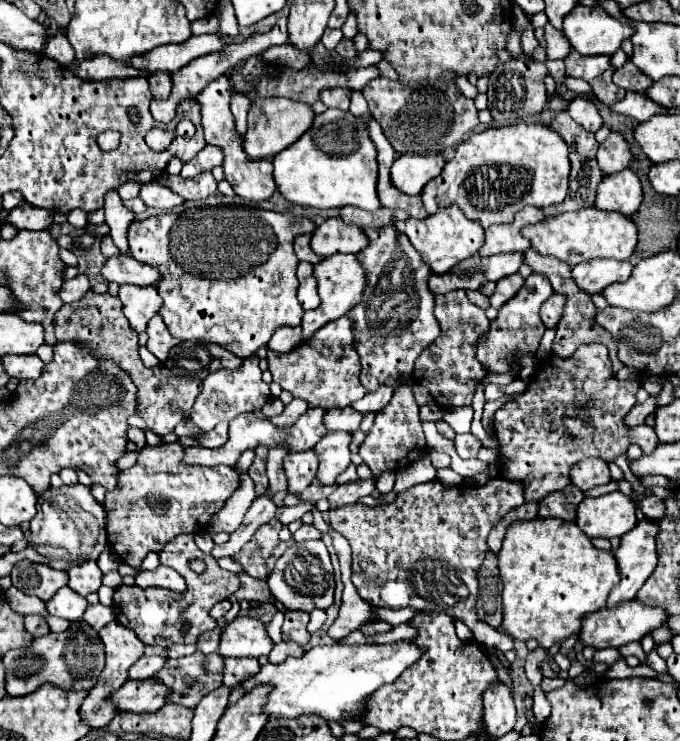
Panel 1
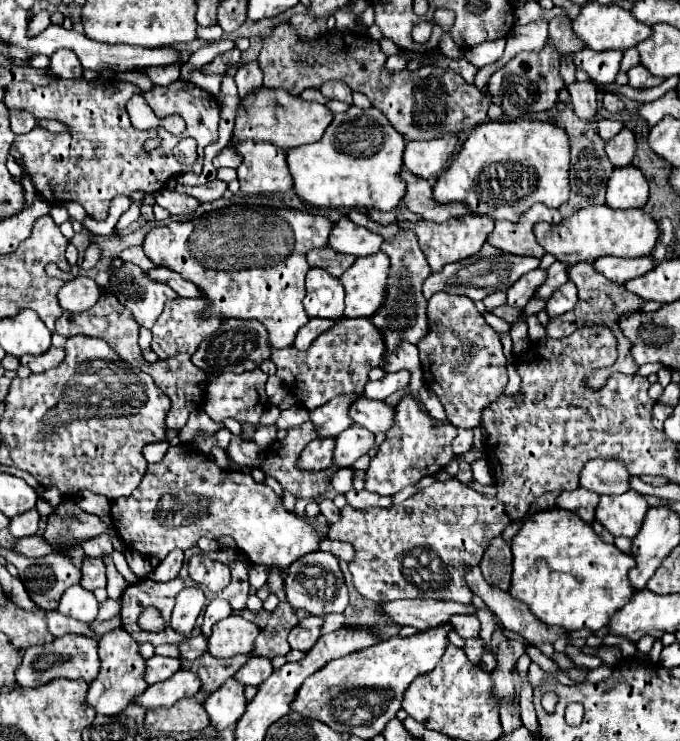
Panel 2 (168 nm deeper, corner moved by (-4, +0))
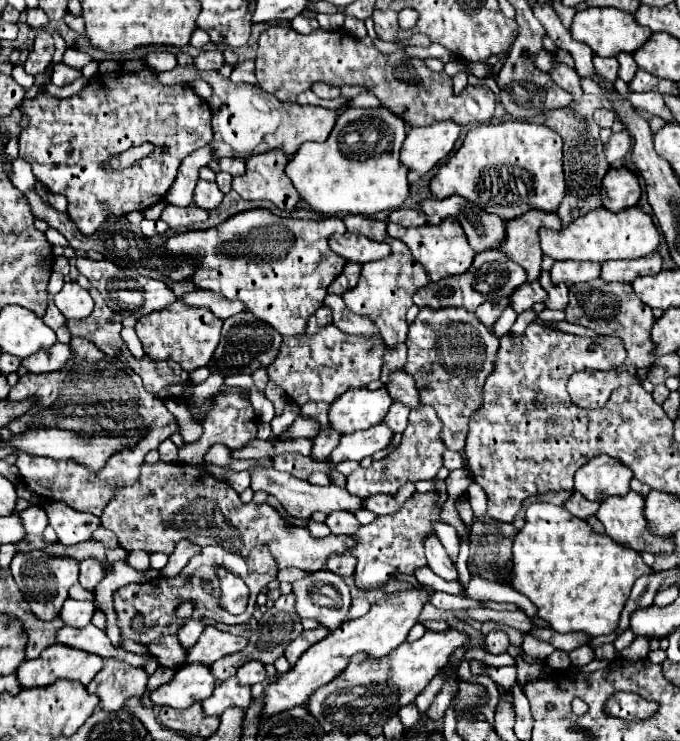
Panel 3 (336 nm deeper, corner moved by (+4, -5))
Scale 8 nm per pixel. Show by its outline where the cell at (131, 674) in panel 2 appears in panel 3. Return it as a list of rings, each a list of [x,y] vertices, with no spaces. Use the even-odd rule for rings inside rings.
[[[105,660],[103,670],[87,684],[87,690],[101,698],[101,710],[117,712],[129,696],[143,696],[147,692],[147,672],[121,660]]]

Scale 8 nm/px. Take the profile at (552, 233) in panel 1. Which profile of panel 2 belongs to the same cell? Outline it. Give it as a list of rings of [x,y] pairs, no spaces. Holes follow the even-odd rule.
[[[607,205],[599,207],[585,207],[581,211],[575,211],[571,217],[563,219],[557,225],[551,223],[537,223],[535,225],[535,237],[539,245],[551,253],[557,261],[563,263],[581,263],[581,261],[595,261],[603,255],[613,257],[641,257],[649,255],[655,247],[655,241],[659,237],[657,223],[643,213],[643,209],[611,209]]]

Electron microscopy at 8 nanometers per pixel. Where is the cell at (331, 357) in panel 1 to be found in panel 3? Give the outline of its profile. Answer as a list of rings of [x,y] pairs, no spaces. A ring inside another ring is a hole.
[[[323,326],[317,334],[285,336],[281,352],[273,364],[267,366],[269,380],[285,390],[289,400],[303,406],[305,402],[335,402],[343,392],[351,388],[365,388],[369,382],[379,380],[381,352],[385,344],[381,336],[377,340],[357,340],[357,336],[345,336],[337,328]]]

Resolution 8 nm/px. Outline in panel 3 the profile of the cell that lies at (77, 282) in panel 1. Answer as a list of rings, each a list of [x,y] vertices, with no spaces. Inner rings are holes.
[[[67,282],[63,290],[55,294],[55,306],[67,320],[83,320],[93,312],[93,298],[77,282]]]

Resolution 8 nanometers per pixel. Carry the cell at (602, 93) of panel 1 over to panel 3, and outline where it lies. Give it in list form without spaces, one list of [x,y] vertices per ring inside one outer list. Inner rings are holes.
[[[605,108],[595,110],[593,120],[595,120],[601,128],[611,128],[613,122],[615,122],[615,112],[613,112],[613,110],[605,110]]]

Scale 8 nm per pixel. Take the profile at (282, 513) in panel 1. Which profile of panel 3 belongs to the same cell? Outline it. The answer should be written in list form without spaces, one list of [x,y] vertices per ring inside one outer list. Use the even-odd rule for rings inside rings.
[[[333,512],[333,516],[329,516],[325,524],[331,528],[333,534],[349,534],[349,536],[361,528],[357,518],[349,512]]]

